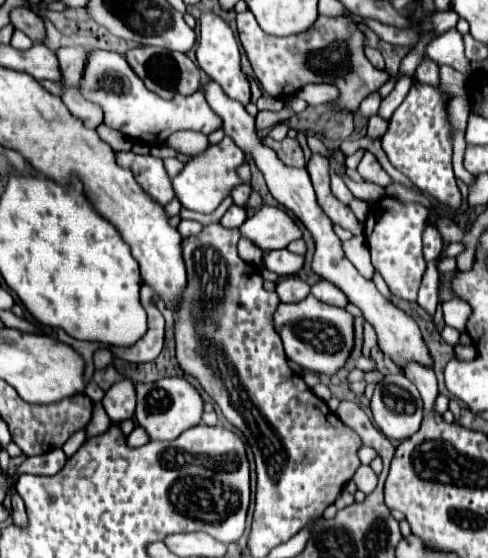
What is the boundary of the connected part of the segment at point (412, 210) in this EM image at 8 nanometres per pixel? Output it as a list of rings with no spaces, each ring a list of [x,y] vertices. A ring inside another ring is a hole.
[[[382,198],[370,208],[366,218],[366,240],[372,252],[374,268],[384,276],[392,294],[416,302],[422,274],[427,263],[423,257],[422,230],[428,222],[428,212],[420,212],[420,204],[406,204],[396,198]]]

